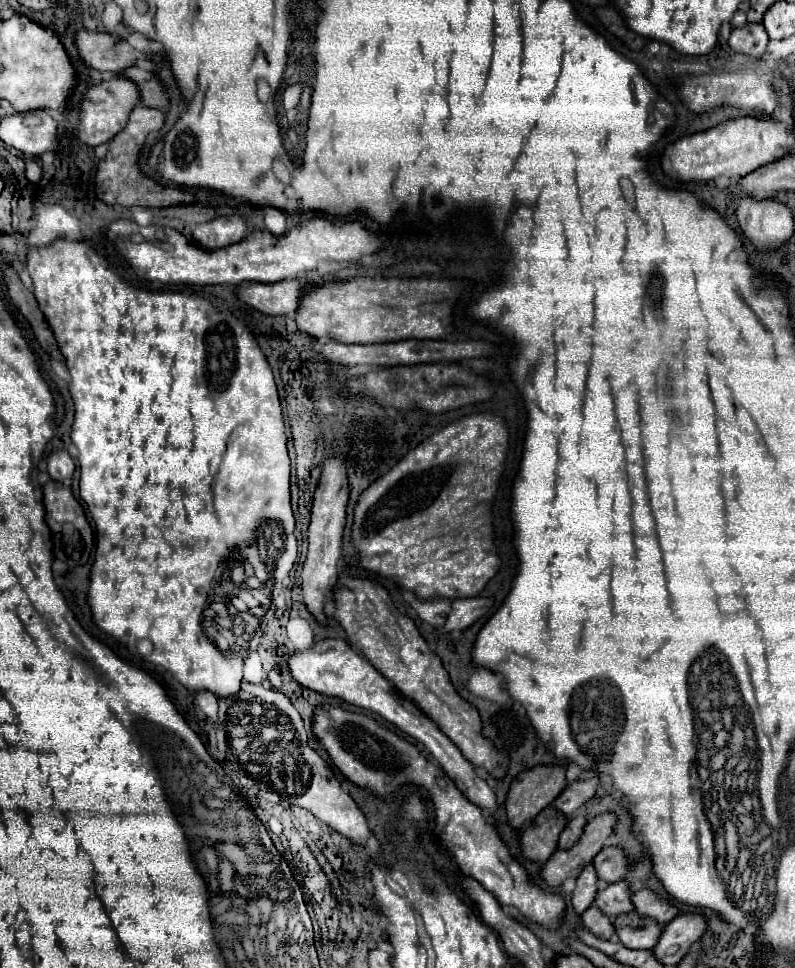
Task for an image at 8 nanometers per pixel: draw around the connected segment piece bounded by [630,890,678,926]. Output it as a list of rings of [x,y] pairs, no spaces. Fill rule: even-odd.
[[[640,890],[638,894],[632,894],[630,900],[634,900],[634,908],[640,916],[652,918],[660,926],[664,926],[666,922],[670,922],[678,914],[678,910],[674,906],[670,906],[666,900],[660,900],[650,890]]]

